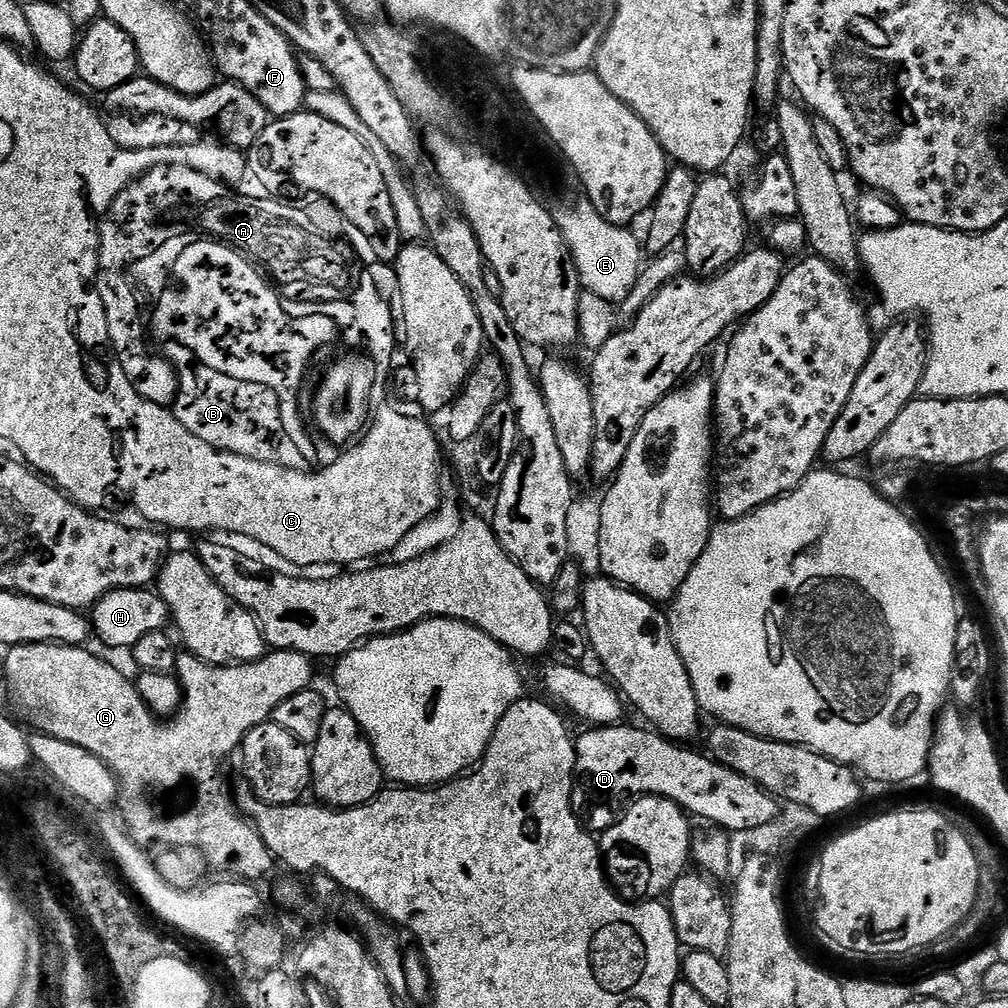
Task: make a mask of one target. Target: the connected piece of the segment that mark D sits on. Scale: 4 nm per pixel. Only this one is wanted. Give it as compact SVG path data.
M621 722L607 726L592 726L587 729L589 732L575 737L576 780L572 783L572 809L576 811L576 817L589 832L603 834L610 826L617 824L623 818L629 804L641 796L664 796L683 808L689 817L701 816L712 823L709 825L728 834L763 826L781 813L782 808L776 797L771 796L765 788L750 782L750 778L730 770L724 764L719 764L703 751L695 752L692 746L685 746L675 740L669 740L655 730L644 728L631 728L628 722Z

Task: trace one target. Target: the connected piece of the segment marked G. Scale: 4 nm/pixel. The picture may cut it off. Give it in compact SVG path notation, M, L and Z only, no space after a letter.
M13 644L7 649L8 657L4 660L4 672L8 675L8 688L12 691L12 700L20 707L20 712L36 727L37 733L45 736L53 736L62 742L70 742L74 746L82 746L82 750L86 750L90 754L97 756L108 769L116 776L118 785L118 812L122 817L123 823L126 825L127 833L141 846L151 846L150 844L164 844L168 850L195 850L202 857L203 863L208 864L218 871L224 872L229 868L233 872L233 877L239 878L241 881L259 882L263 876L268 876L272 872L272 864L274 865L274 857L270 854L270 850L266 846L266 842L262 840L258 830L252 825L251 820L236 807L233 789L228 788L228 784L224 781L224 759L231 754L232 751L239 749L243 745L246 734L250 730L254 730L254 726L259 724L267 724L271 721L272 711L282 702L286 702L286 698L290 698L294 694L298 694L302 690L312 688L312 664L313 657L302 654L301 652L293 652L291 648L282 648L279 650L268 650L262 658L258 658L249 664L229 664L221 666L219 664L205 664L197 656L191 654L181 655L178 665L178 679L182 689L182 707L172 719L157 718L150 711L148 703L140 697L136 690L136 685L130 679L127 680L118 669L112 664L107 664L100 656L95 656L89 649L84 646L75 644Z

